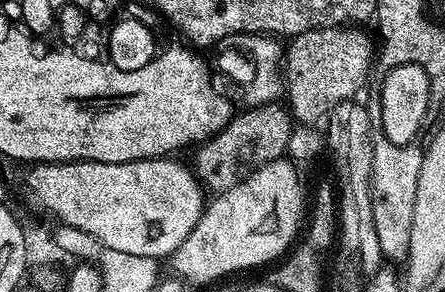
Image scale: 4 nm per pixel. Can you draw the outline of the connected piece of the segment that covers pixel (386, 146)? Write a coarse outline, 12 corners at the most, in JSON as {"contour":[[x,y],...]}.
{"contour":[[370,126],[370,193],[383,259],[404,262],[424,148]]}

